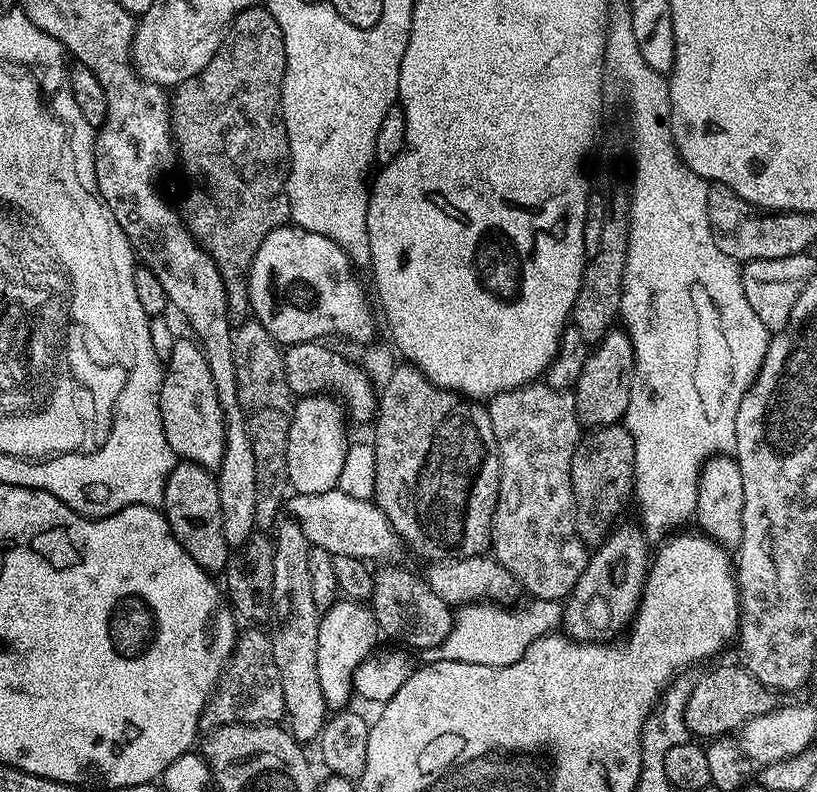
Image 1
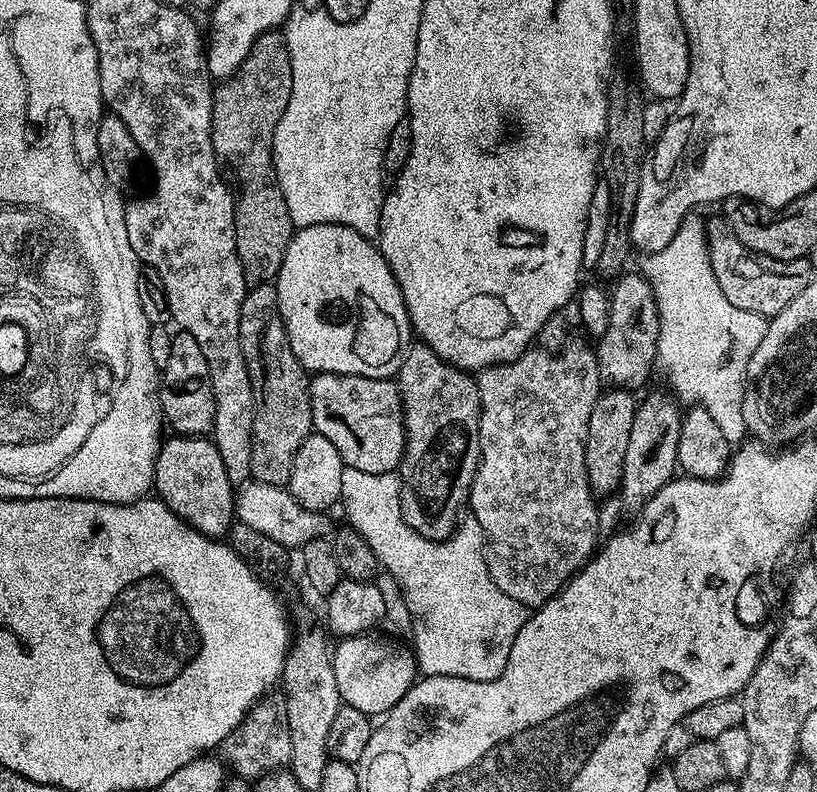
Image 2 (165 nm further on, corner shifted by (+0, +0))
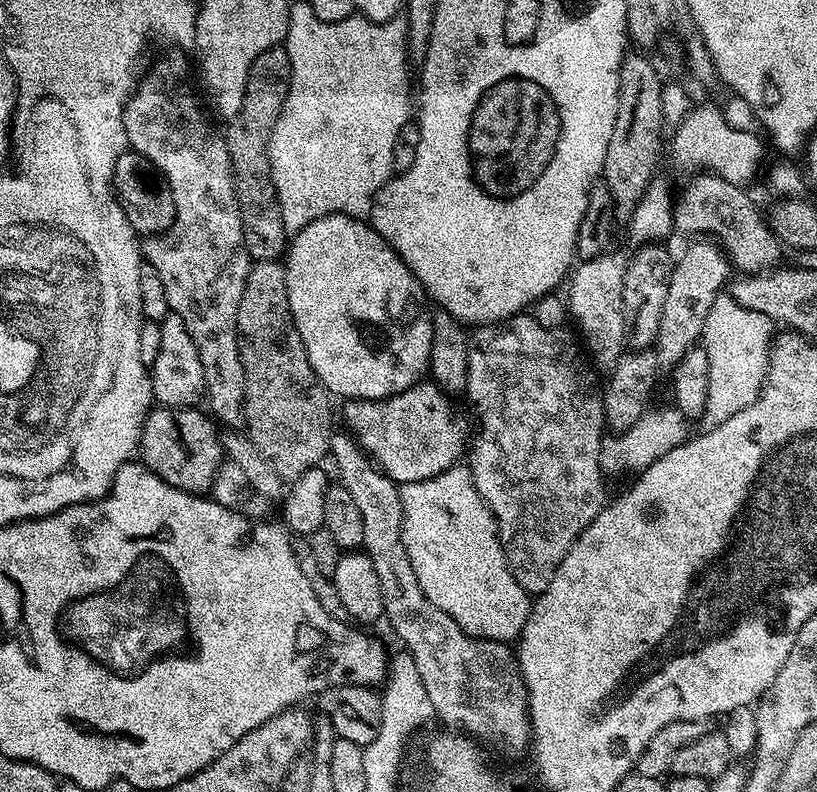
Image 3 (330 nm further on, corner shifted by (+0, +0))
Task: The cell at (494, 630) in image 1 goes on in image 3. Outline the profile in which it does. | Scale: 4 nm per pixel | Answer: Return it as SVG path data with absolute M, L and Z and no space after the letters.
M453 466L442 474L438 474L433 480L401 484L399 489L402 514L404 515L402 518L402 546L406 546L406 558L410 558L410 566L414 566L414 578L418 578L418 586L422 586L422 594L426 594L426 598L430 602L434 602L434 606L438 606L438 610L450 614L450 618L454 618L454 622L458 622L458 626L466 634L474 636L478 640L515 641L519 637L520 631L526 626L526 618L532 608L532 600L529 592L522 590L522 586L518 586L514 574L508 568L504 545L500 543L500 531L496 528L496 518L492 515L491 510L484 505L483 498L480 497L474 486L471 467Z

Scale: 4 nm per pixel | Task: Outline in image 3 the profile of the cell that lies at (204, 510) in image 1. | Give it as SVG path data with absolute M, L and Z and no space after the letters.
M196 406L153 407L144 419L138 456L151 472L162 478L162 482L183 492L208 494L212 491L212 483L220 468L220 461L225 459L226 455L221 444L221 433L216 432L217 425L213 417L207 411L199 412L200 410Z

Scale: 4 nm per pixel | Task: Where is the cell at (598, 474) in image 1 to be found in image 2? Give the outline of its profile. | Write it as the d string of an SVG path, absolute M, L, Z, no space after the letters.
M612 386L601 391L600 397L594 402L594 410L590 410L590 426L586 430L584 439L584 461L586 462L588 484L592 487L593 493L615 493L619 489L622 478L622 462L626 458L626 445L630 442L630 426L634 426L634 414L638 403L637 397L632 396L635 395L629 389Z

